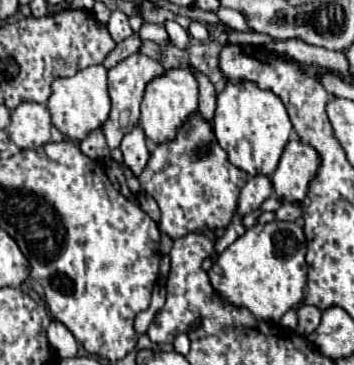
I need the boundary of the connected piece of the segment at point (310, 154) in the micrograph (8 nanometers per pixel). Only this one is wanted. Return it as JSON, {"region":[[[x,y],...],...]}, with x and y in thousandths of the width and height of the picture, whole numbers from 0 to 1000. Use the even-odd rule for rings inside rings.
{"region":[[[825,378],[802,405],[780,471],[768,477],[774,521],[797,548],[853,553],[864,542],[870,504],[893,482],[898,460],[904,460],[898,416],[876,405],[876,395]]]}

